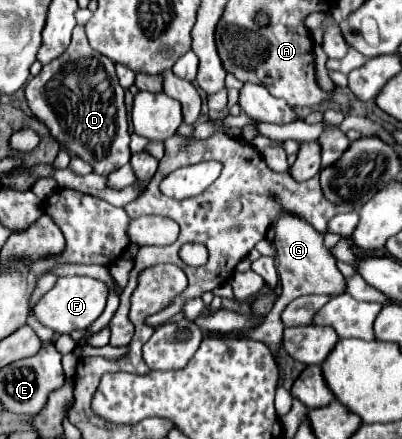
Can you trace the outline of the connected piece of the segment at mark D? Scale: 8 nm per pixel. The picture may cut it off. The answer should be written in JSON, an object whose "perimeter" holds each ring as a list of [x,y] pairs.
{"perimeter":[[[80,25],[74,27],[70,47],[60,57],[56,57],[52,63],[44,65],[42,71],[28,81],[24,93],[26,93],[26,101],[28,101],[28,107],[34,113],[34,117],[38,117],[42,123],[46,123],[46,127],[50,129],[54,139],[70,155],[76,155],[82,161],[90,163],[94,173],[108,175],[130,161],[130,147],[128,147],[130,133],[128,133],[128,111],[124,105],[124,89],[120,87],[120,83],[116,79],[114,63],[88,45],[88,39],[86,39],[86,35],[82,35]]]}

